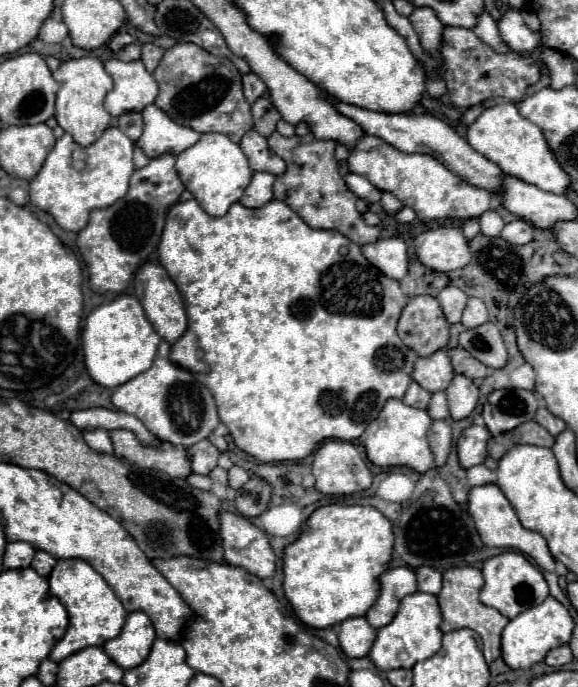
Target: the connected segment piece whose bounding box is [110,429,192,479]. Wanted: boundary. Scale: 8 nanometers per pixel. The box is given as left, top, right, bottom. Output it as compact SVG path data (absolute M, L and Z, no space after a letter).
M124 429L110 431L110 439L114 445L114 455L136 467L158 469L174 479L186 479L192 473L188 447L174 445L168 441L162 441L160 447L148 447L142 445L132 431Z

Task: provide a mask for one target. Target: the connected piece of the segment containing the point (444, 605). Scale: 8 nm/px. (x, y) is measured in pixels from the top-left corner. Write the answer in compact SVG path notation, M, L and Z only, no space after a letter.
M454 567L454 569L448 569L444 573L444 587L442 587L440 595L436 595L436 597L440 603L442 615L444 615L442 631L448 633L448 631L462 629L462 627L476 631L482 637L482 653L484 653L486 661L492 663L494 659L500 657L500 635L502 635L502 629L506 627L506 623L510 619L504 617L502 613L498 613L496 609L490 609L490 607L480 603L482 587L484 587L484 579L482 579L480 569L476 569L476 567Z

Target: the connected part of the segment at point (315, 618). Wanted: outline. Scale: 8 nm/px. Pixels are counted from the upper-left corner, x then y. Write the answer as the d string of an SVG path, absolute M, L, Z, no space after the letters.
M326 505L316 509L306 521L302 535L284 551L284 593L302 623L324 629L342 623L354 615L366 615L380 593L378 577L392 559L394 533L392 523L374 507L362 505Z

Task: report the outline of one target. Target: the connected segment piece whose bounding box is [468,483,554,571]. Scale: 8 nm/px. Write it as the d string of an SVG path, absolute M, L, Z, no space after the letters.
M488 483L488 485L480 485L480 487L472 487L468 493L468 513L472 515L476 529L478 529L478 535L480 535L484 545L516 549L516 551L532 557L542 569L554 571L554 559L550 555L546 539L542 535L538 535L536 531L528 531L520 525L510 501L506 499L506 495L500 491L498 485Z

